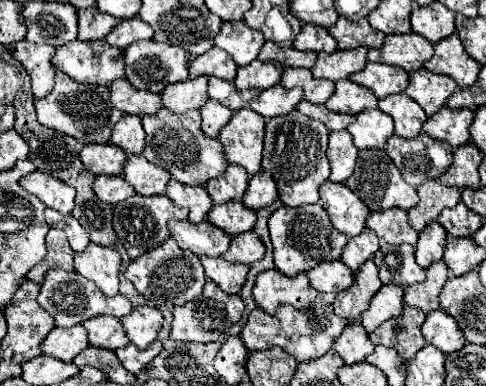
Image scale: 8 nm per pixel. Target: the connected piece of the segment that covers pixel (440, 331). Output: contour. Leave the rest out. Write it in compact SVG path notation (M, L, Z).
M436 310L426 316L422 324L422 334L428 344L436 346L444 354L460 350L466 344L466 338L456 326L456 320L444 310Z

